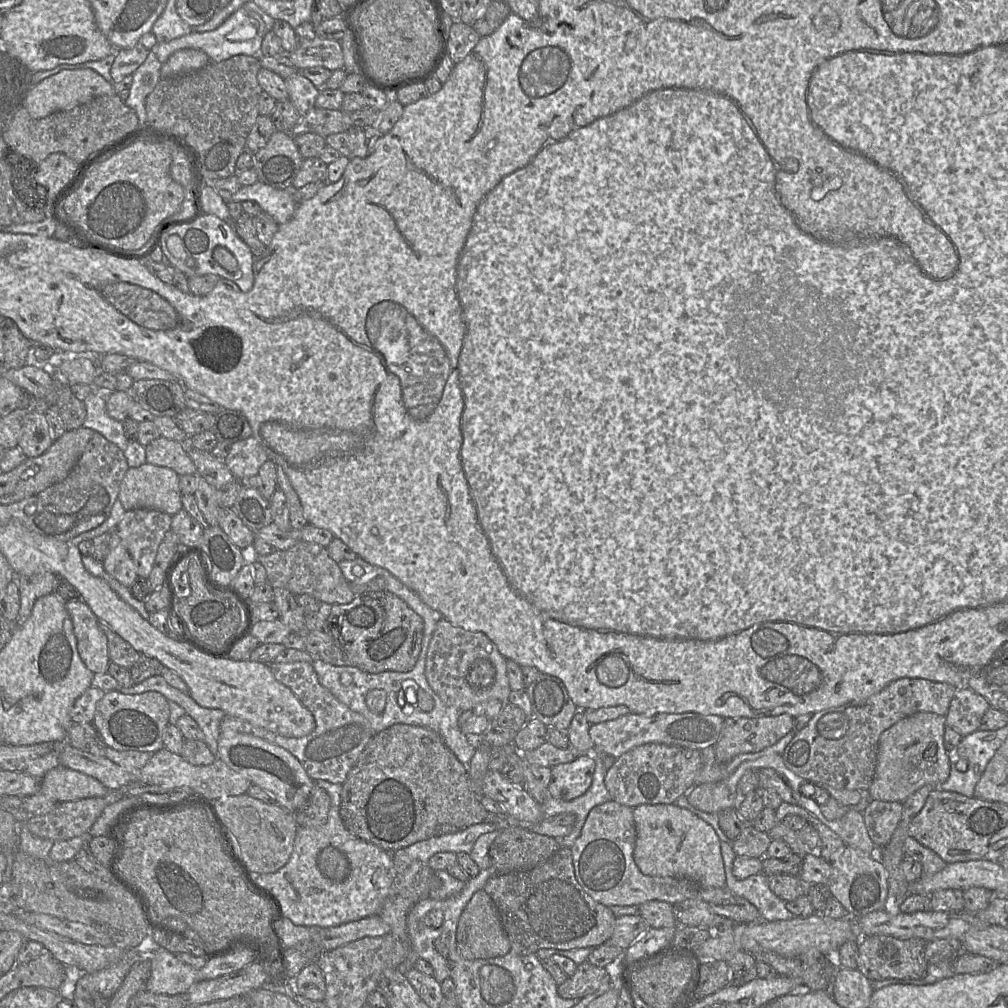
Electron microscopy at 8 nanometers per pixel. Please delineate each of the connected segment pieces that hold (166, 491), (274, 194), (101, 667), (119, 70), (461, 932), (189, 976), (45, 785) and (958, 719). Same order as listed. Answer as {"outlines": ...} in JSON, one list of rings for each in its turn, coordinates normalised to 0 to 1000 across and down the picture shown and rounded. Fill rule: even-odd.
{"outlines":[[[[147,459],[127,464],[117,490],[124,507],[153,505],[169,512],[182,504],[180,493],[178,471],[169,464]]],[[[255,180],[251,184],[239,185],[228,195],[228,199],[253,199],[260,208],[266,211],[276,222],[288,218],[295,206],[295,202],[284,188],[272,187]]],[[[80,593],[65,596],[64,603],[72,619],[82,658],[93,669],[105,668],[109,658],[106,632],[98,623],[97,614]]],[[[151,31],[141,35],[131,48],[114,49],[114,60],[110,65],[110,82],[119,81],[124,75],[133,70],[145,60],[150,49],[156,44]]],[[[474,883],[458,905],[454,915],[452,935],[455,946],[463,952],[496,949],[507,942],[494,902],[480,883]]],[[[158,939],[147,949],[150,967],[144,976],[145,983],[166,987],[185,986],[197,973],[197,962],[180,954],[164,940]]],[[[59,759],[43,770],[39,786],[56,797],[63,797],[90,791],[103,792],[108,783],[91,770]]],[[[949,682],[938,709],[938,720],[953,730],[960,729],[971,723],[973,712],[981,701],[980,695],[961,682]]]]}

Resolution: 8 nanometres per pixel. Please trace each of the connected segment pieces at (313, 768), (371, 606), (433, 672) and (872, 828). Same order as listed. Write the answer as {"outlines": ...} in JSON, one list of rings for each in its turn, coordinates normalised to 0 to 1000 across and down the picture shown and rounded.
{"outlines":[[[[271,657],[267,659],[267,662],[273,673],[288,683],[311,708],[313,716],[313,723],[302,731],[283,731],[251,719],[244,714],[224,709],[218,719],[218,729],[233,730],[235,727],[240,727],[257,731],[292,749],[311,774],[323,774],[332,778],[340,778],[358,746],[372,729],[366,716],[359,708],[349,705],[318,680],[309,658]]],[[[384,585],[352,590],[350,596],[344,599],[329,599],[324,622],[349,656],[347,661],[365,668],[406,667],[411,663],[419,643],[419,612]]],[[[438,614],[425,642],[422,671],[438,695],[461,706],[486,693],[503,697],[507,684],[501,655],[492,640],[479,627],[463,626]]],[[[866,794],[859,801],[857,814],[861,827],[870,841],[877,841],[890,821],[896,805],[895,796]]]]}

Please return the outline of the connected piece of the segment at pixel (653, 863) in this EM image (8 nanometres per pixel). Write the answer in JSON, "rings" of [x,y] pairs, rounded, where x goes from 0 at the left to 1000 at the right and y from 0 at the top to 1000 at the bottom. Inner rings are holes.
{"rings":[[[636,798],[628,802],[631,835],[628,850],[639,868],[683,871],[697,881],[720,879],[714,832],[701,815],[670,798]]]}

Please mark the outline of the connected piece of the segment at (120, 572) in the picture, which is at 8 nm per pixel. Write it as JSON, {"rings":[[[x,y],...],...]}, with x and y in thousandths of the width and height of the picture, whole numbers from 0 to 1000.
{"rings":[[[115,526],[109,529],[107,547],[101,561],[104,566],[119,577],[122,581],[129,583],[137,573],[135,562],[122,542]]]}

